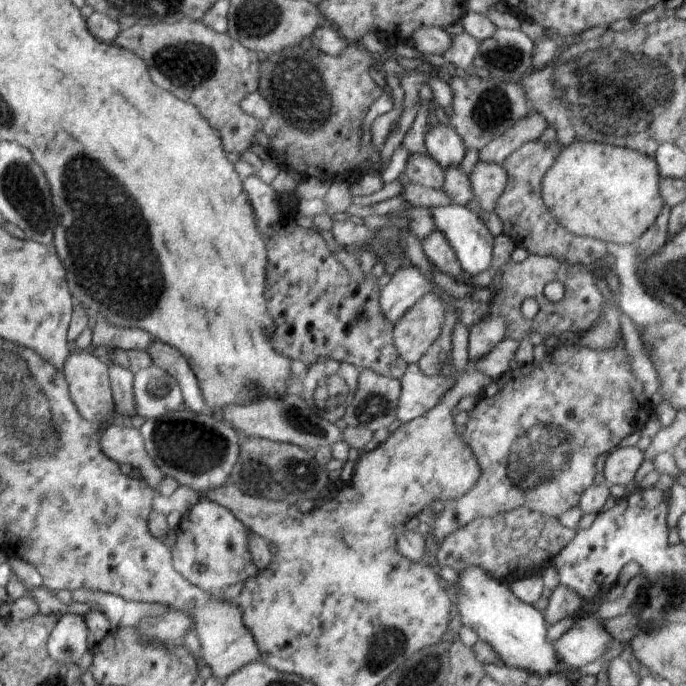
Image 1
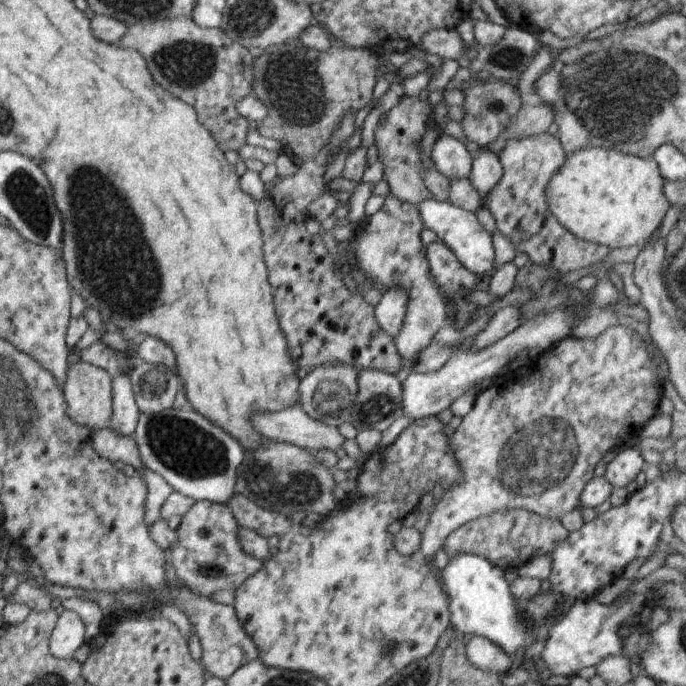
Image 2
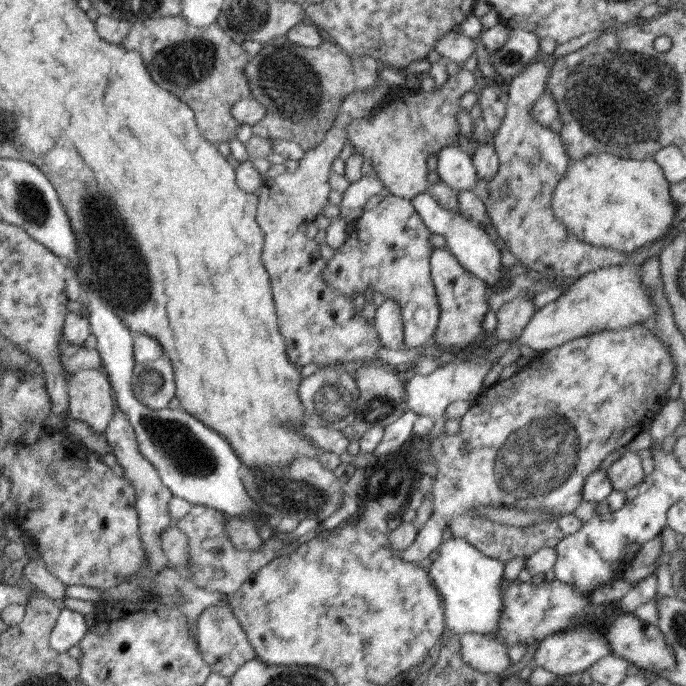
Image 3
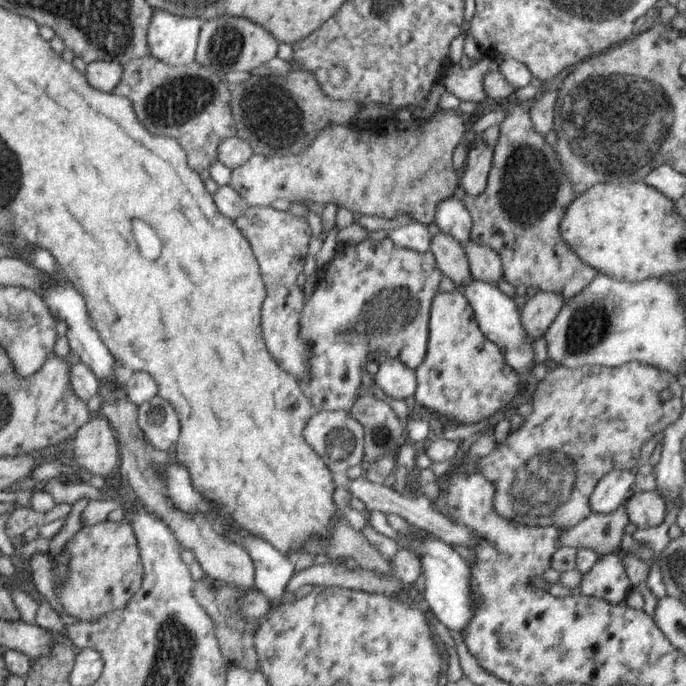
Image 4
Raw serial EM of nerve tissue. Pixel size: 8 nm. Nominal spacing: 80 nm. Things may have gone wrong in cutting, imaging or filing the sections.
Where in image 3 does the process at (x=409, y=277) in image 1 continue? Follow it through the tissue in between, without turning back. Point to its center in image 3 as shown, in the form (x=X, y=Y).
(x=389, y=323)

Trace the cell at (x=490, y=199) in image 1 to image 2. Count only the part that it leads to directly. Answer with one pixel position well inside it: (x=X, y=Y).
(x=487, y=168)

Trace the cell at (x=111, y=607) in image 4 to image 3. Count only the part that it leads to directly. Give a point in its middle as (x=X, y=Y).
(x=83, y=518)

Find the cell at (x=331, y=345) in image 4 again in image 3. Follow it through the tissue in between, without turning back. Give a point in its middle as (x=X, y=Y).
(x=389, y=252)

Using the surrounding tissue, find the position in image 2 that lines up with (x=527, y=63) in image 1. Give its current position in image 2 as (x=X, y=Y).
(x=527, y=63)

